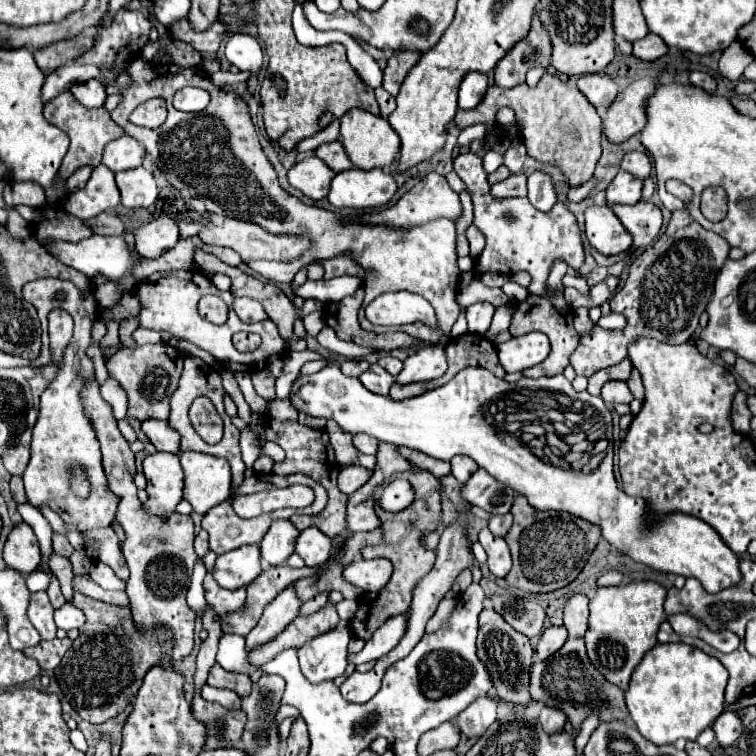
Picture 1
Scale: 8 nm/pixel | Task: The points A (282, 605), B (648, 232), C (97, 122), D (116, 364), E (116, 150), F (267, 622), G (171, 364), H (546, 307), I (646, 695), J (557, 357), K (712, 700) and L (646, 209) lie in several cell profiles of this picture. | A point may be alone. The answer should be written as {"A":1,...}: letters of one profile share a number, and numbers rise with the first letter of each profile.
{"A":1,"B":2,"C":3,"D":4,"E":5,"F":1,"G":4,"H":6,"I":7,"J":6,"K":7,"L":2}

